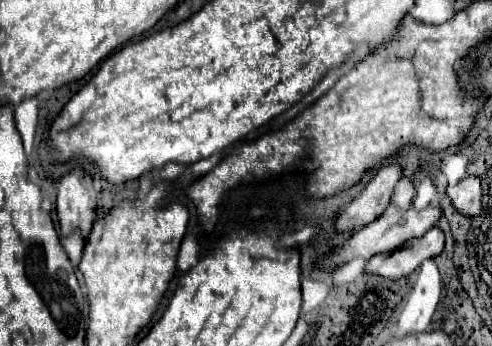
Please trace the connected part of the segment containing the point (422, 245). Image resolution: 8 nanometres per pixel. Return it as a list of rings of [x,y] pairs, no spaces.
[[[433,226],[431,230],[425,232],[425,236],[411,238],[393,252],[373,256],[367,262],[365,270],[385,278],[401,278],[411,274],[417,266],[421,266],[423,260],[439,256],[443,250],[443,244],[445,244],[443,230]]]

